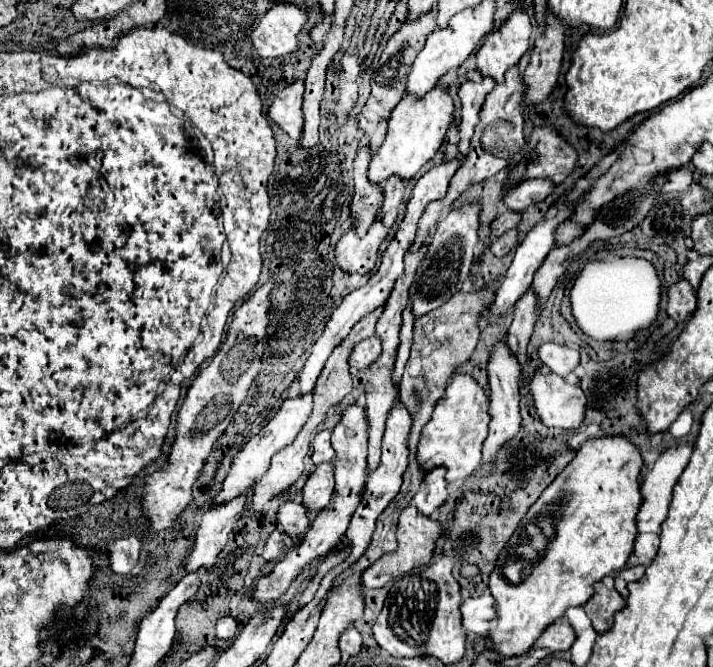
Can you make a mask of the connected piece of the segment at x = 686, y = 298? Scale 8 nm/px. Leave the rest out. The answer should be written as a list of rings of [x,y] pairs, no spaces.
[[[679,279],[667,291],[667,315],[673,317],[677,323],[683,323],[695,311],[695,289],[689,285],[687,279]]]

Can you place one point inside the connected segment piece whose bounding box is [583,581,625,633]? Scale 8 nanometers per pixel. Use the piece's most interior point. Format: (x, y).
(604, 604)

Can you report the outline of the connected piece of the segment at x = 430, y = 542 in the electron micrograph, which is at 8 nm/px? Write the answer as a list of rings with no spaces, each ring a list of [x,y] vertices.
[[[407,505],[405,509],[401,509],[399,523],[397,523],[397,549],[393,553],[385,553],[381,559],[377,559],[371,567],[367,567],[363,571],[363,575],[361,575],[361,587],[377,589],[377,587],[383,587],[391,579],[409,573],[415,567],[427,565],[429,559],[431,559],[431,555],[433,555],[435,541],[437,541],[437,537],[441,537],[441,533],[443,533],[441,523],[427,519],[413,505]]]

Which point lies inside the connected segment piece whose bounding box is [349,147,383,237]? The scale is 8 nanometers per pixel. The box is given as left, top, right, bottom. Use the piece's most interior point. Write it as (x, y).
(367, 199)

